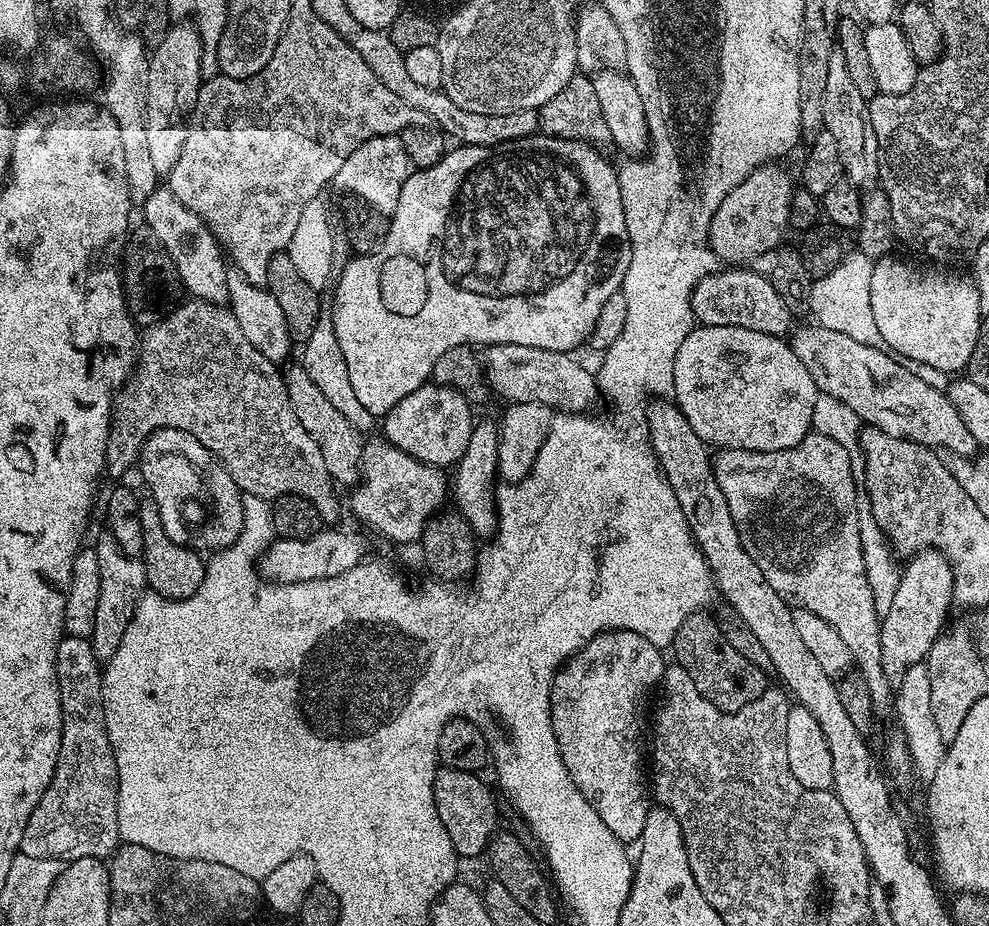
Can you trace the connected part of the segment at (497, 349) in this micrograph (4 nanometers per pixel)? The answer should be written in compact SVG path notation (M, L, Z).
M490 344L482 352L482 375L487 387L492 388L504 402L521 404L538 402L557 413L587 413L598 400L598 380L575 360L575 355L554 350L542 350L538 346L514 346Z

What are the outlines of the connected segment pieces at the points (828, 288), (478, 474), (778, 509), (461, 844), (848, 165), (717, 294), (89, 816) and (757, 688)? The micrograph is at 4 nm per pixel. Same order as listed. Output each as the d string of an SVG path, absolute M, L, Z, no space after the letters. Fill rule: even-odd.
M858 250L849 251L824 276L815 277L811 281L807 311L815 323L826 326L826 330L838 330L838 334L846 334L857 342L866 342L866 346L884 348L882 333L874 322L874 310L870 310L870 274L873 257L866 256Z
M495 419L484 420L473 427L470 443L466 446L466 454L455 464L456 477L450 480L450 496L456 499L455 511L470 526L470 530L477 536L488 538L495 533L496 518L496 490L498 487L498 424Z
M811 431L806 438L802 438L802 442L798 442L798 446L790 446L790 450L755 452L754 450L742 450L741 448L725 448L719 455L720 457L715 457L714 460L716 481L718 486L722 486L722 494L726 494L726 502L730 506L734 526L738 526L738 538L742 538L742 546L746 550L746 554L750 554L750 558L754 558L758 570L762 570L766 582L770 582L770 586L774 586L774 590L778 595L789 602L797 600L795 603L799 607L818 614L818 618L826 618L826 622L830 622L830 626L834 626L834 630L838 630L838 638L842 638L842 642L846 642L846 650L850 650L855 671L863 676L866 682L866 690L870 690L873 709L880 710L880 707L887 702L888 695L891 692L893 695L894 686L882 666L882 638L880 637L882 616L878 608L876 612L878 596L877 593L870 590L868 565L862 554L862 542L858 534L858 514L856 513L858 482L850 470L850 454L846 450L846 446L834 442L834 438L830 438L826 434Z
M443 766L437 767L434 778L434 806L457 857L480 856L488 851L492 837L498 831L496 825L496 800L488 789L488 784L477 773L466 770L454 770Z
M838 50L833 51L830 58L822 114L824 115L823 131L834 134L834 142L838 142L838 154L843 175L857 188L871 189L880 179L878 137L874 135L874 126L870 126L868 101L862 98L862 94L858 94L858 89L854 87L854 82L850 78L850 70L846 70L844 56Z
M724 266L704 276L692 291L692 315L697 325L742 326L762 334L787 337L793 331L794 314L786 308L764 272L751 272L748 266Z
M65 635L58 642L56 677L62 706L62 746L58 750L58 766L50 786L46 786L46 794L42 794L38 806L34 806L30 814L30 822L26 822L20 852L30 858L54 858L65 862L78 858L104 860L111 857L122 843L118 830L118 766L106 734L102 706L102 662L94 654L89 637Z
M707 611L691 612L686 622L678 626L670 648L671 651L676 651L675 663L684 668L690 678L694 678L697 690L720 712L742 710L742 706L754 702L754 698L764 693L765 669L754 666L746 658L742 658L742 654L738 654L734 646L727 644L715 615Z

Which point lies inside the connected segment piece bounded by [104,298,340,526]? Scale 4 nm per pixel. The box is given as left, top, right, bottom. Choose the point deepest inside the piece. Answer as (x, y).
(195, 371)

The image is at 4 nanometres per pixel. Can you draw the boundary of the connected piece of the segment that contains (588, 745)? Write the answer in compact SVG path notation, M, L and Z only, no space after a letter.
M630 630L599 632L590 642L586 642L586 646L582 646L582 650L575 652L566 663L560 665L559 672L552 680L552 725L558 742L558 750L562 754L562 762L576 789L583 794L590 806L594 806L598 818L606 822L606 830L610 830L610 834L614 834L614 838L622 842L639 841L642 830L646 827L646 814L650 807L650 788L646 783L646 752L645 749L644 752L640 749L640 688L652 688L655 684L657 687L663 681L666 671L664 655L662 649L654 646L654 642L646 642L642 634L634 634Z

